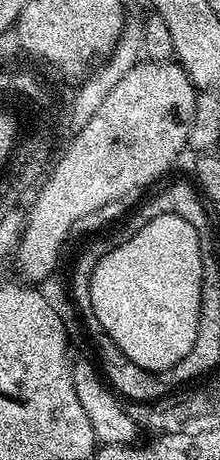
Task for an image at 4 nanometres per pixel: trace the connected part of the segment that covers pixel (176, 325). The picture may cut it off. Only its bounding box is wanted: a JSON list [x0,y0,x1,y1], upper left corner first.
[89,214,203,372]

